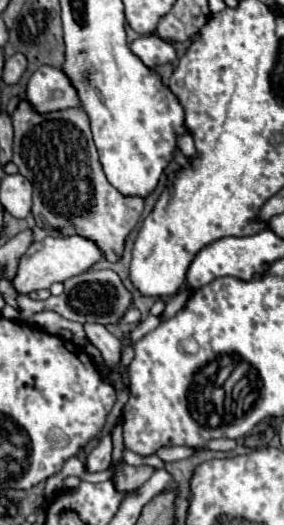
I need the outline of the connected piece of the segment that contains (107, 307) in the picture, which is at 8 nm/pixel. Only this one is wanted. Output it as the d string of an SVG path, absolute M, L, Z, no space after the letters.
M88 270L74 278L70 278L70 290L64 290L60 296L50 296L48 300L32 300L30 296L22 294L18 296L18 312L22 320L28 320L32 314L42 310L54 310L66 320L72 322L94 322L102 326L118 324L124 316L124 312L132 306L132 294L124 288L122 280L114 270Z

